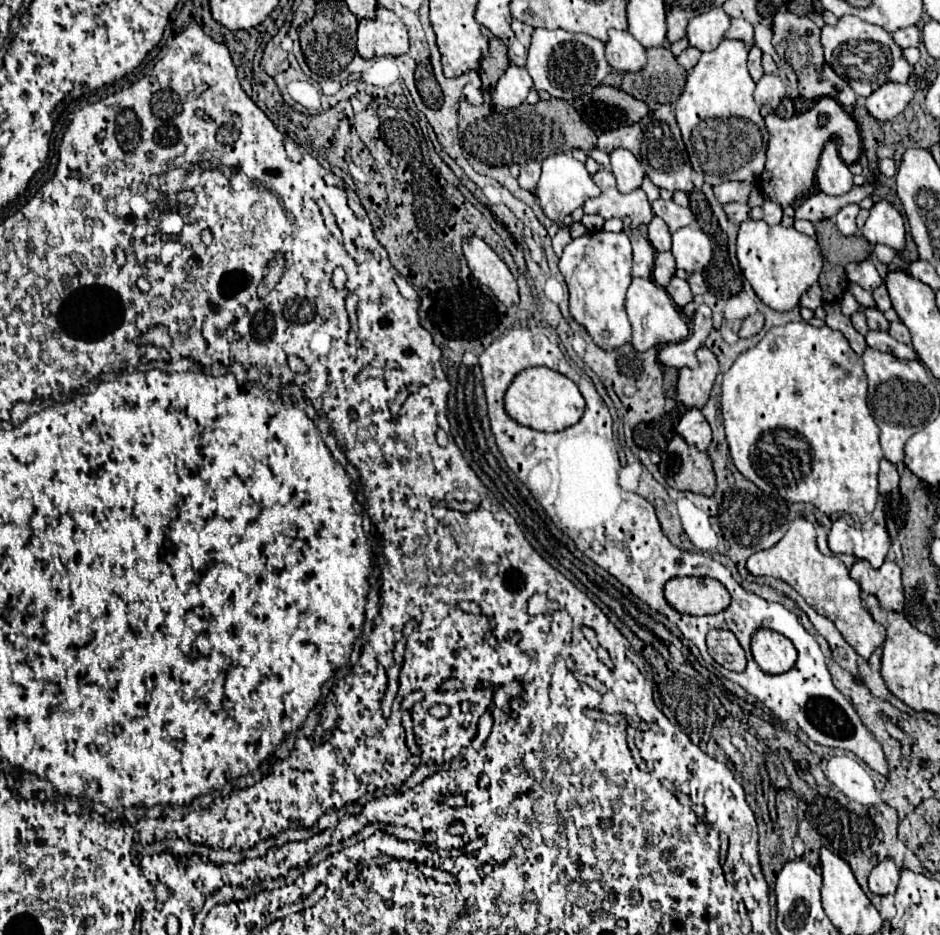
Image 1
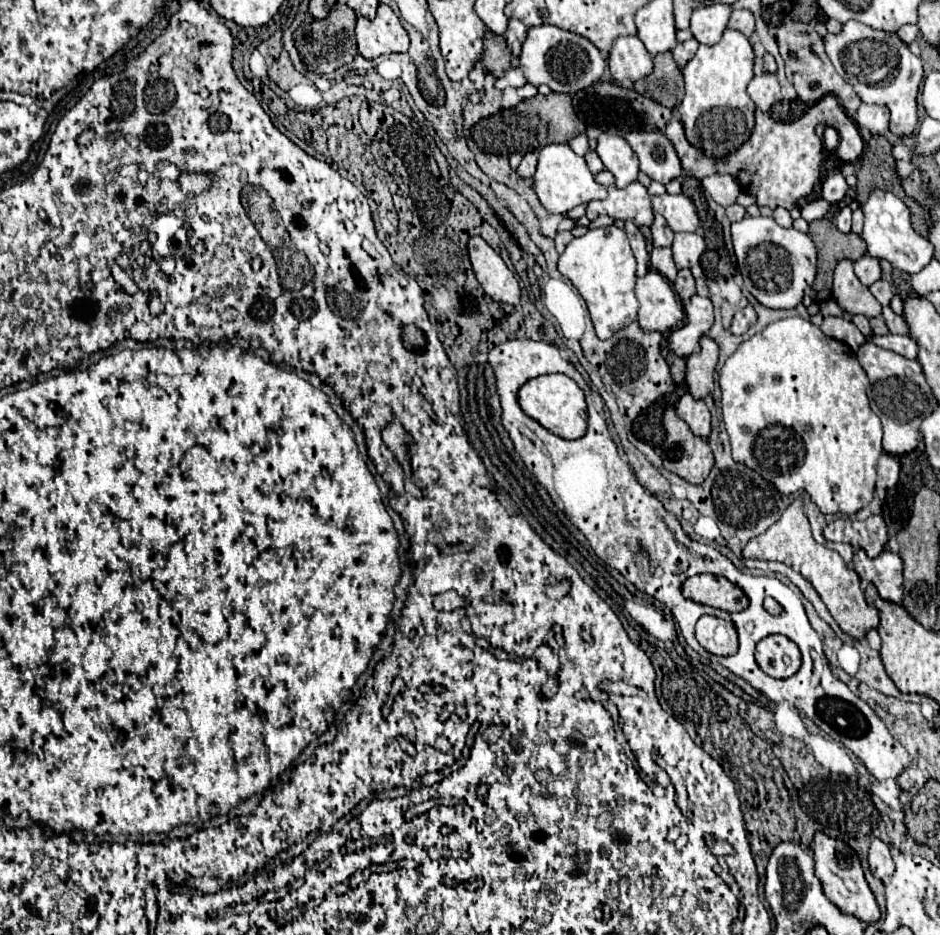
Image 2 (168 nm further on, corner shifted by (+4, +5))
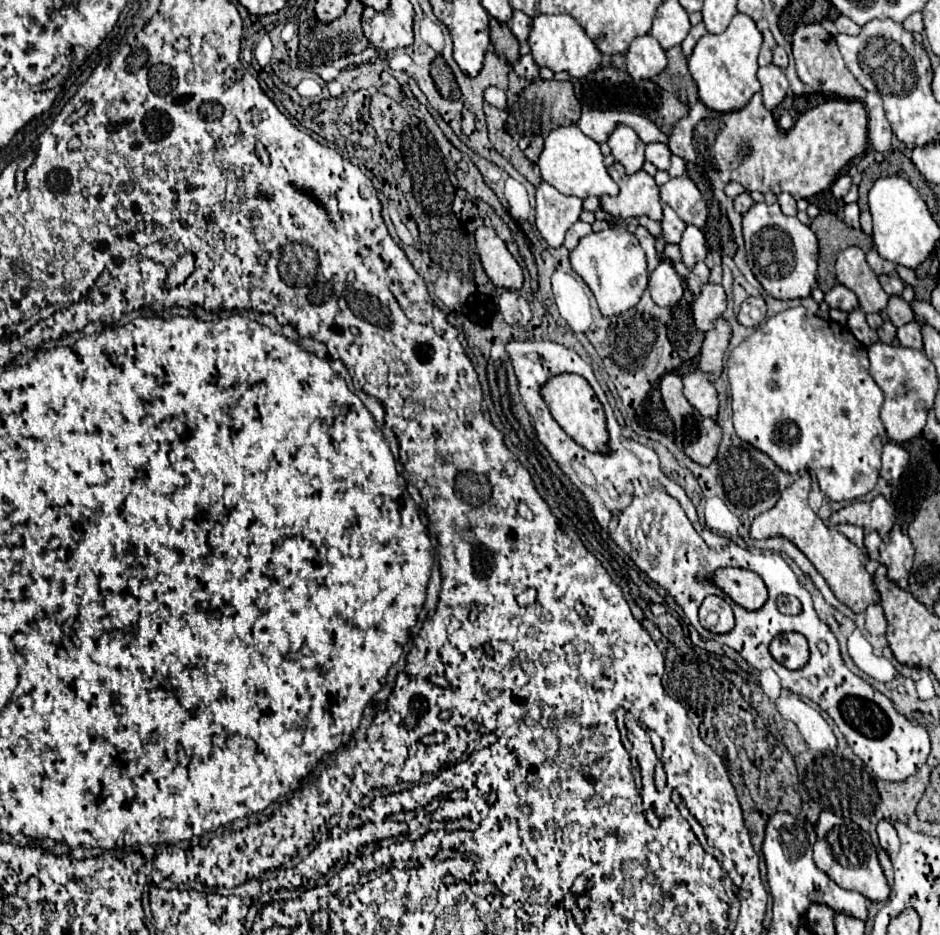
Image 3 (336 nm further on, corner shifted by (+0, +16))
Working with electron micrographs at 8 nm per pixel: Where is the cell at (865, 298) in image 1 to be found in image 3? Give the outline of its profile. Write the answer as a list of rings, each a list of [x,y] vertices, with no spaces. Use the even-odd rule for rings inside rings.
[[[851,246],[839,252],[837,262],[837,280],[845,288],[851,288],[859,300],[859,308],[863,312],[881,312],[887,306],[889,296],[877,282],[875,272],[865,262],[865,252],[857,246]]]

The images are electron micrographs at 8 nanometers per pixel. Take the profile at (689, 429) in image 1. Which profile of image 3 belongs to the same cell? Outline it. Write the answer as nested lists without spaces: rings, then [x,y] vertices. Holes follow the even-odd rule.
[[[695,370],[683,378],[683,394],[689,404],[701,412],[701,416],[709,416],[713,420],[717,418],[717,392],[701,370]]]

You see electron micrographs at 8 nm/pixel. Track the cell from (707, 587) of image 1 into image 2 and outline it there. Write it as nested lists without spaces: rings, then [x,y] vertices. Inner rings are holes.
[[[695,575],[683,583],[683,595],[703,605],[729,613],[743,611],[749,605],[747,595],[735,583],[717,575]]]

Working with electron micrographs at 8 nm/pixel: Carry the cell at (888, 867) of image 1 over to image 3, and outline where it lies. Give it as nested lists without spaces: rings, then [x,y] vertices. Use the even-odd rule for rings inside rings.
[[[881,820],[881,822],[877,824],[877,834],[879,834],[881,848],[883,848],[889,856],[899,852],[899,838],[897,838],[897,832],[895,832],[895,828],[891,826],[891,822]]]

